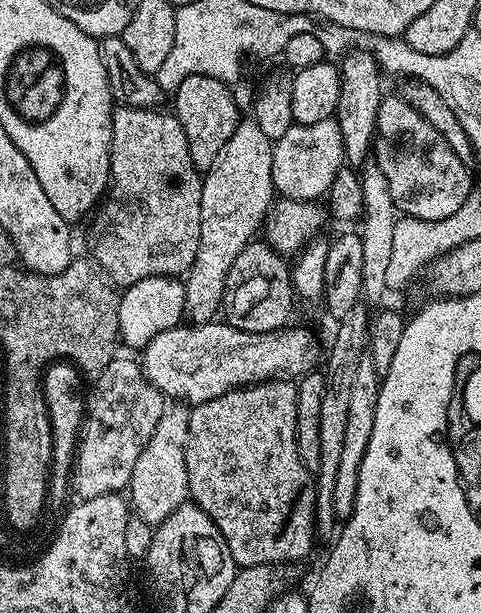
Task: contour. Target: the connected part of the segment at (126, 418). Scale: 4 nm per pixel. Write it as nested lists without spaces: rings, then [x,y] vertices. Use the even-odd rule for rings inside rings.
[[[114,358],[93,383],[94,388],[89,388],[85,396],[85,419],[73,462],[72,491],[79,500],[122,493],[129,488],[136,457],[152,441],[164,410],[162,392],[151,385],[137,358]]]

